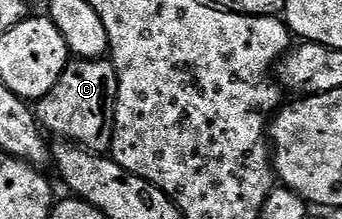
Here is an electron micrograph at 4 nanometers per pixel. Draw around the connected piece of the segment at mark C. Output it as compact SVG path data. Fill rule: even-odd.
M71 59L53 91L49 91L49 95L42 97L34 106L35 117L52 138L59 137L55 139L103 155L113 143L118 90L117 71L110 60Z

